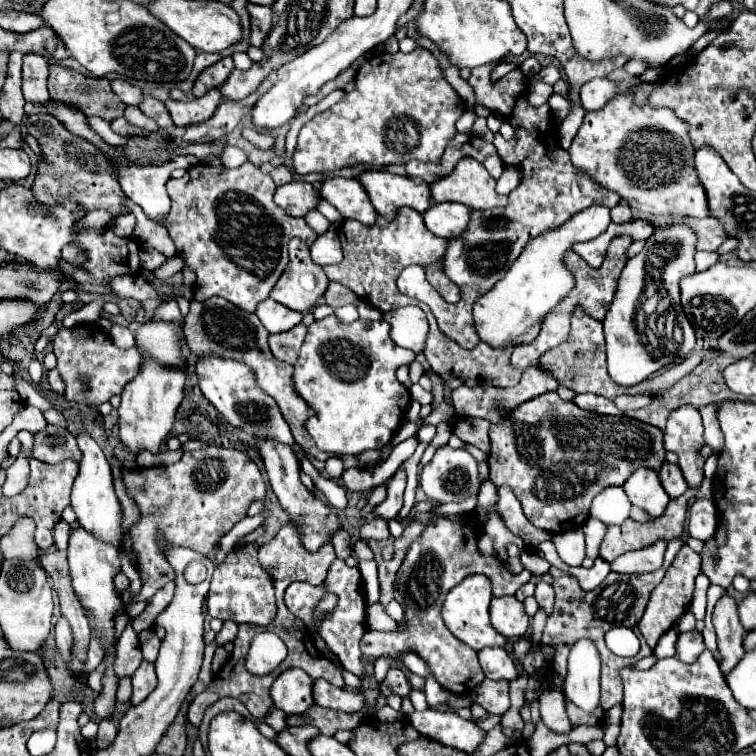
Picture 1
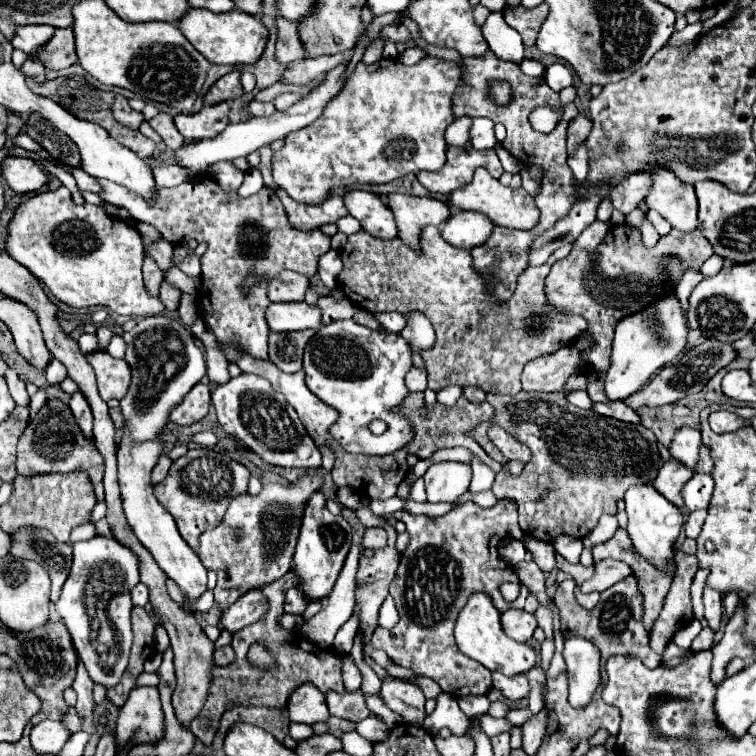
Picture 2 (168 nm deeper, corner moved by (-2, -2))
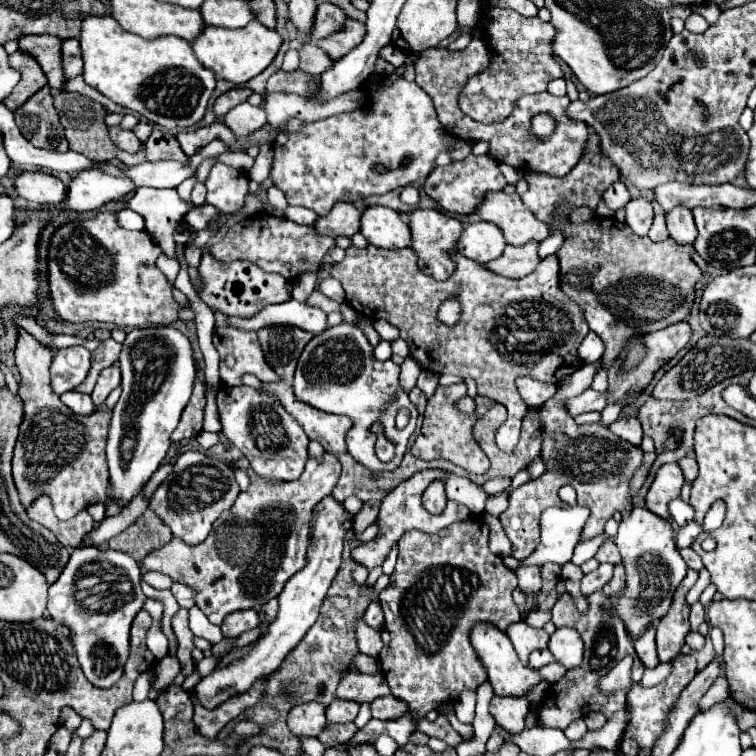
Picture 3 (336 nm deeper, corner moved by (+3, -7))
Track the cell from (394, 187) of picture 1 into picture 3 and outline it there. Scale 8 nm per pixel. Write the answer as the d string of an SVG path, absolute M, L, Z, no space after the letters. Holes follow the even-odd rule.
M416 209L410 215L410 231L414 237L414 251L418 255L418 267L422 273L434 277L436 281L450 279L450 273L454 273L454 261L450 259L456 253L456 243L462 233L462 223L448 213L436 211L436 209Z

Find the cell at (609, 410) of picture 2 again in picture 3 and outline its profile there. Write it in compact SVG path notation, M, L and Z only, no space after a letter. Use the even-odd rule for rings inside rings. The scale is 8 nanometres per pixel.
M620 417L616 423L610 425L610 431L628 441L630 445L640 445L642 441L642 427L640 421L634 417Z

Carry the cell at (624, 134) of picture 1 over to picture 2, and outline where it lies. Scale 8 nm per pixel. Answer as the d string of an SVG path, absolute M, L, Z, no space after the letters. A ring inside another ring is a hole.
M647 168L645 174L651 176L653 182L645 206L649 210L657 210L673 228L681 232L691 232L697 228L699 206L695 188L681 182L675 172L667 172L667 168Z

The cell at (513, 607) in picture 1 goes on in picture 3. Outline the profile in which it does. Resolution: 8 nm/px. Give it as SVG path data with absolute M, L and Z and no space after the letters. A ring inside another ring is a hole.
M524 621L510 625L506 635L512 641L512 645L514 645L514 649L516 649L518 657L524 665L528 665L528 655L534 649L546 649L548 647L548 637L550 637L544 629L534 629Z

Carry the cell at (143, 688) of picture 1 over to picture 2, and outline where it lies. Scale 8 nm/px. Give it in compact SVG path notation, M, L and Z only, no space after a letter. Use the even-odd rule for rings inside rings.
M137 686L131 690L125 706L119 712L115 738L123 746L129 740L135 744L155 742L163 736L163 712L159 690L155 686Z

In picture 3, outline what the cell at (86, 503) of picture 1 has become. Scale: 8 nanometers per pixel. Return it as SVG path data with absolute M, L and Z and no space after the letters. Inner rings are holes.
M68 391L66 395L60 395L60 399L78 415L88 415L92 413L96 407L92 403L92 397L86 393L78 393L78 391Z

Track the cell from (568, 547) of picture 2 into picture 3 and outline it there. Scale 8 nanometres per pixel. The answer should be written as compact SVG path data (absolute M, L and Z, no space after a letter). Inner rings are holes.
M570 505L564 509L560 507L544 509L540 515L542 541L538 549L526 561L519 562L514 557L504 557L503 563L513 571L522 565L544 565L548 561L560 565L568 563L572 559L574 547L580 541L588 517L590 517L590 509L582 505Z

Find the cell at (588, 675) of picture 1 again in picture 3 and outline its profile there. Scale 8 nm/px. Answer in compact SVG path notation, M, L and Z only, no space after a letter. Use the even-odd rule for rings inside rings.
M560 627L550 635L548 643L550 653L554 659L564 665L566 669L574 669L582 663L582 653L584 653L584 643L582 637L578 635L576 629L570 627Z

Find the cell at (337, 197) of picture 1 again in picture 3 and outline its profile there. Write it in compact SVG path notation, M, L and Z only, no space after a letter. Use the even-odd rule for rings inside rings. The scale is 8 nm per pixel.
M368 207L362 215L362 231L360 231L370 245L384 247L384 249L404 249L412 247L412 237L408 223L402 219L400 213L388 207Z

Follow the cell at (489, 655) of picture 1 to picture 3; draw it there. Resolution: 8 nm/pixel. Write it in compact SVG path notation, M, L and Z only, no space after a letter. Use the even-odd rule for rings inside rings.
M494 697L490 715L494 717L496 725L502 727L508 733L520 733L526 727L526 715L530 709L530 701L526 697L516 699L516 697Z

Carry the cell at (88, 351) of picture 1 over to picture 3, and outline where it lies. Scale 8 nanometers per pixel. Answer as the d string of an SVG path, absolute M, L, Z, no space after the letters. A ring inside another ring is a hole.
M112 365L112 367L106 367L100 371L98 375L98 381L96 381L96 387L92 391L92 401L96 407L104 407L104 401L106 397L110 395L112 389L116 389L120 385L120 369L118 365Z

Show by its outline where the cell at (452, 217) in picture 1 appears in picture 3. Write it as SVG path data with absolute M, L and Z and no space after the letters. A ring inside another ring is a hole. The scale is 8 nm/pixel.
M486 221L466 225L458 241L458 253L478 263L488 263L500 257L504 249L506 249L506 239L502 231L494 223Z

